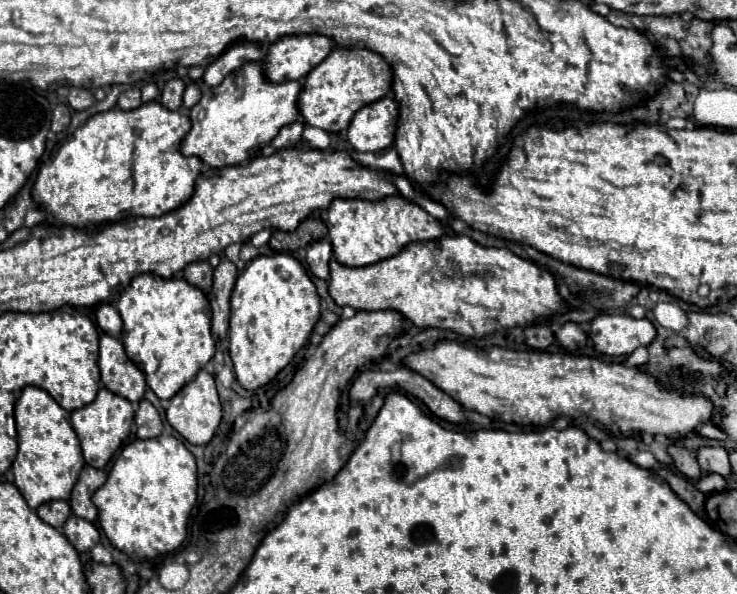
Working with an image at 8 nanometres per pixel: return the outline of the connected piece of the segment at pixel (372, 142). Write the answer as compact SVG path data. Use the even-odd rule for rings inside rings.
M383 97L359 109L347 129L347 141L355 151L383 151L393 145L397 123L397 105Z

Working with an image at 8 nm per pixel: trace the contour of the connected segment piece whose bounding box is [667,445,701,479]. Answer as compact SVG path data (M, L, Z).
M669 445L667 453L673 457L675 467L679 469L679 473L683 473L689 479L699 479L701 477L701 469L697 465L697 459L691 455L689 449L679 447L679 445Z

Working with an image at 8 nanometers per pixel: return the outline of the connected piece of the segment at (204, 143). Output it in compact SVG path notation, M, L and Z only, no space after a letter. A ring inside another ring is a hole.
M259 63L245 65L245 87L237 85L237 71L229 73L217 87L203 93L201 101L189 109L191 129L183 137L179 151L185 157L199 157L209 167L221 169L227 165L239 165L253 157L279 133L283 125L297 121L297 97L301 83L287 81L283 85L271 85L263 81L263 69Z

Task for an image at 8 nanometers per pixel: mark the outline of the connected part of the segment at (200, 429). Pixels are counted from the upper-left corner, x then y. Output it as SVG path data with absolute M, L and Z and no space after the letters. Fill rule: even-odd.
M205 369L197 373L197 377L187 383L171 401L169 407L165 411L169 425L181 435L185 437L191 445L207 445L221 421L221 403L219 403L219 395L215 389L215 381L213 375L207 373Z

